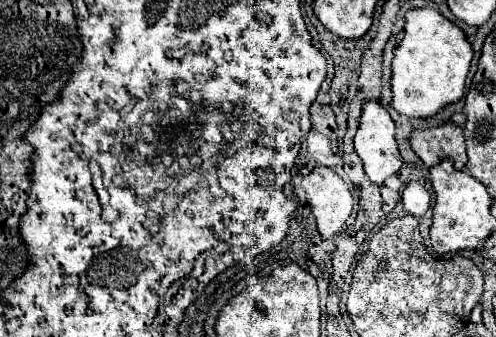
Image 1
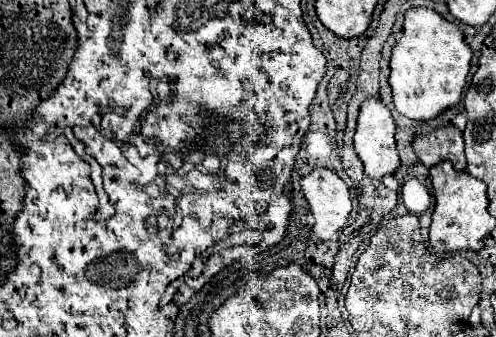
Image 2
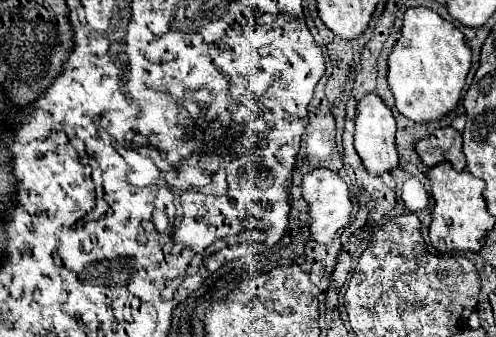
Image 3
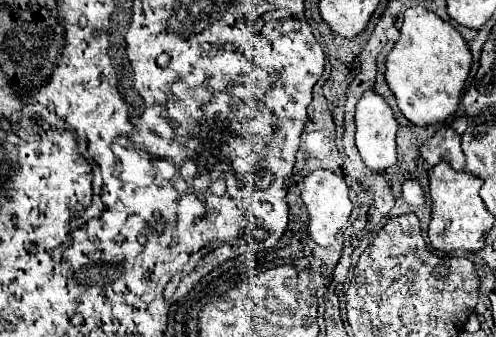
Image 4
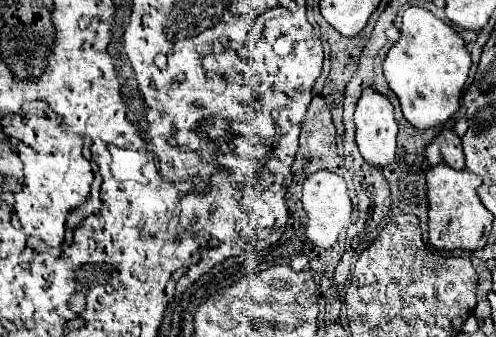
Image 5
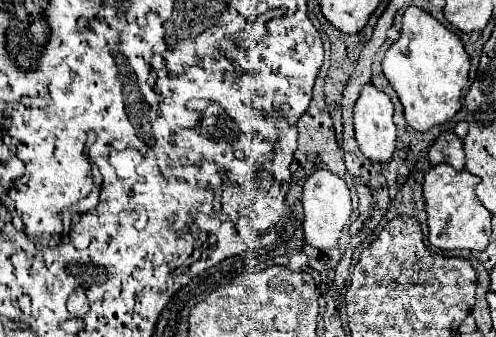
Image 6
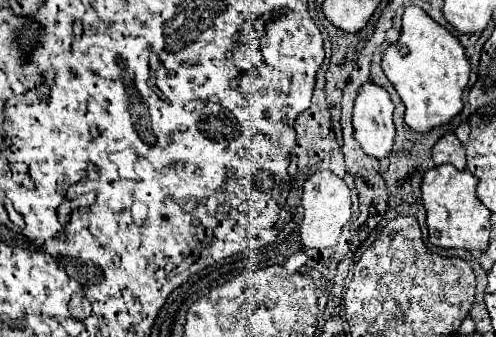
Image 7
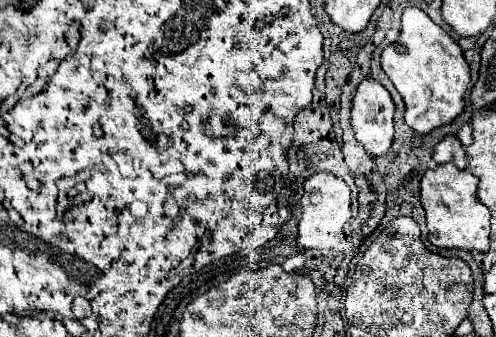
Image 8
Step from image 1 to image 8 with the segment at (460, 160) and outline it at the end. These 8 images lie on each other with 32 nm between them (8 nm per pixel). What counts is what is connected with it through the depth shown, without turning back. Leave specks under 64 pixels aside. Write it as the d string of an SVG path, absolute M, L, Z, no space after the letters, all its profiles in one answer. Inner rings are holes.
M446 136L442 142L438 142L438 146L434 148L434 160L438 164L444 162L452 162L456 164L460 170L466 168L466 150L462 146L462 142L456 136Z

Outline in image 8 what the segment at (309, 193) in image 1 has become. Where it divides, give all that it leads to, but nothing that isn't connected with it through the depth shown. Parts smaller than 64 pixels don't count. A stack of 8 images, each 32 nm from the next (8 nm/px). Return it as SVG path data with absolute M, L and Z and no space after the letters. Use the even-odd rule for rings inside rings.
M318 172L304 180L304 196L300 198L302 218L298 222L296 244L300 248L330 250L336 246L336 236L342 236L344 224L350 220L350 188L342 178L330 172Z

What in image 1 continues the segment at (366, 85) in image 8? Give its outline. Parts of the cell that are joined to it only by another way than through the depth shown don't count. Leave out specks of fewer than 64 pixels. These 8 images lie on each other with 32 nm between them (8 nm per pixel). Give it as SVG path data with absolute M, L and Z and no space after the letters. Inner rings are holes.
M368 100L362 108L362 116L360 116L360 126L358 126L358 132L354 136L354 148L356 148L356 154L362 158L364 162L364 172L366 176L382 186L382 182L388 178L388 176L394 176L398 174L400 166L402 166L402 156L398 152L398 146L396 146L396 138L394 138L394 120L390 118L388 110L378 102L378 100Z

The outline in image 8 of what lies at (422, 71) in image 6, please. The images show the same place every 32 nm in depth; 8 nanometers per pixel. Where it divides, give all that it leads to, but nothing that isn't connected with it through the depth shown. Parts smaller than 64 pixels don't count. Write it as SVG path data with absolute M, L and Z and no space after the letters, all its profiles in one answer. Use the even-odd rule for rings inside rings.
M410 6L404 10L400 36L382 50L380 62L406 104L404 118L414 132L428 134L434 128L454 122L464 112L466 88L470 82L468 62L464 60L458 42L454 42L420 8Z

